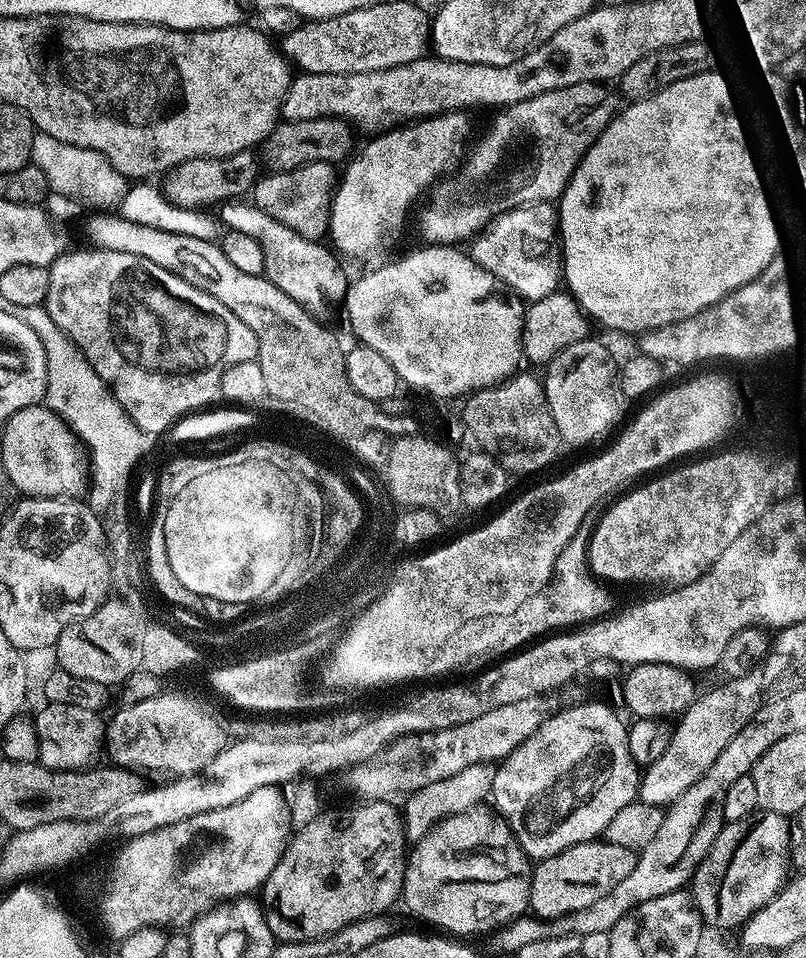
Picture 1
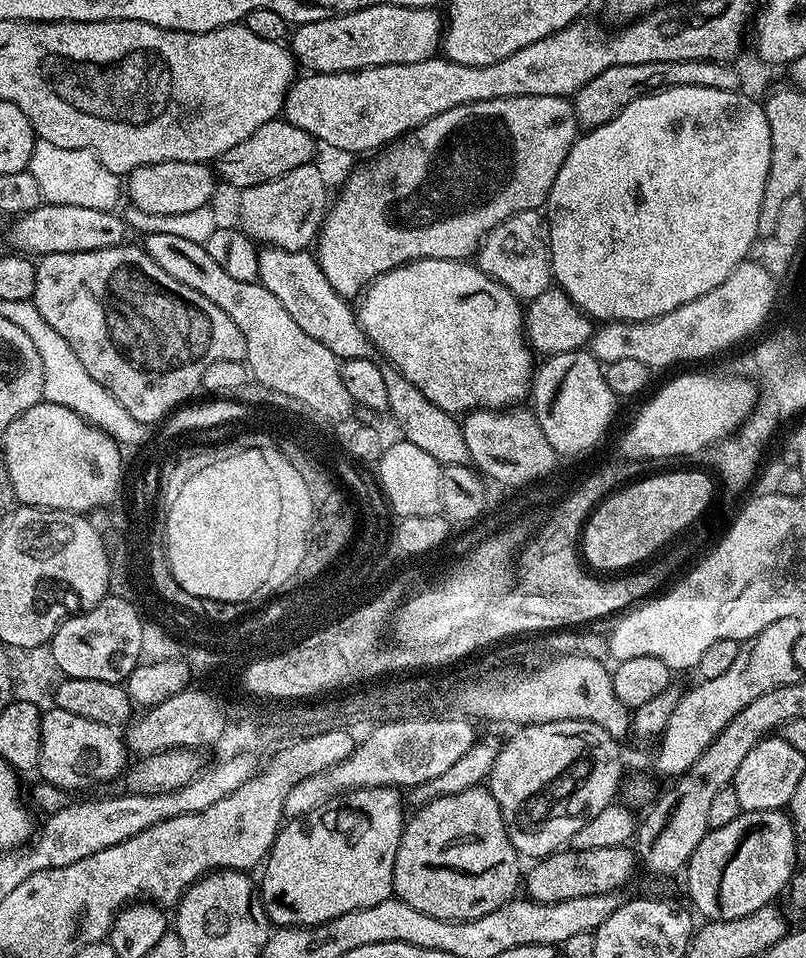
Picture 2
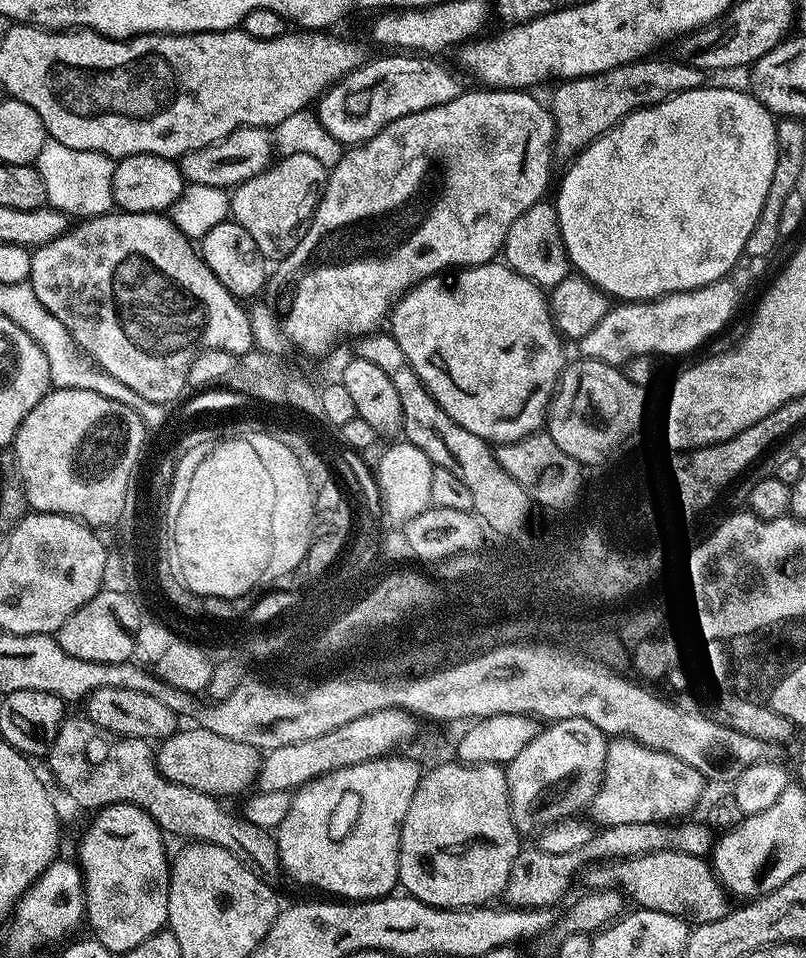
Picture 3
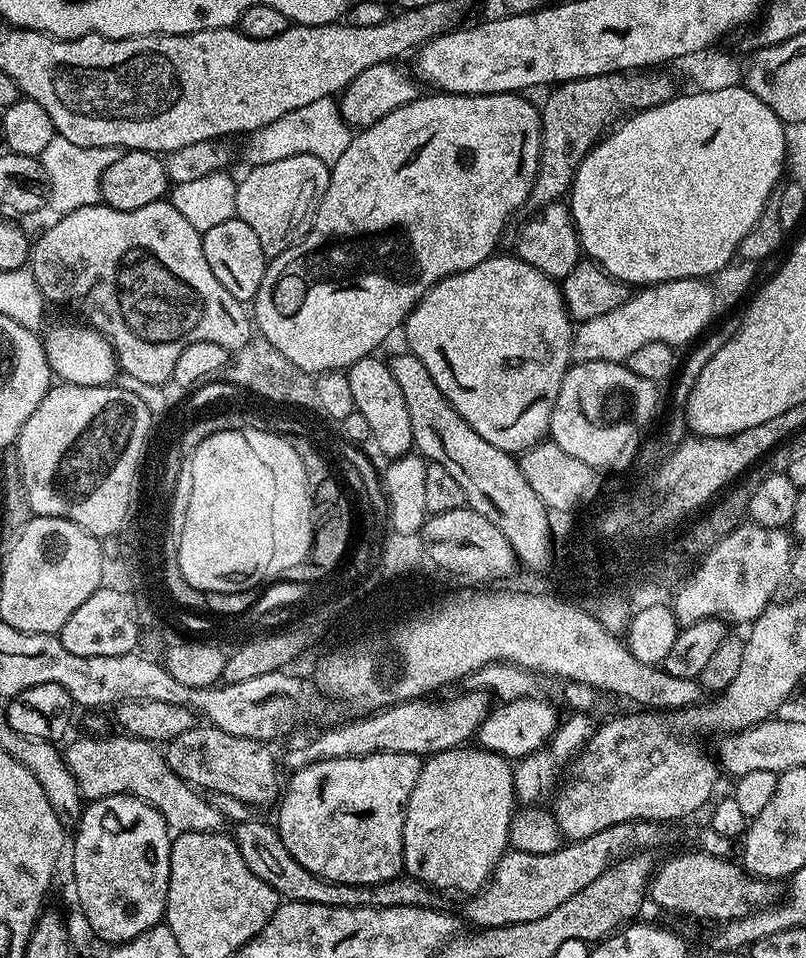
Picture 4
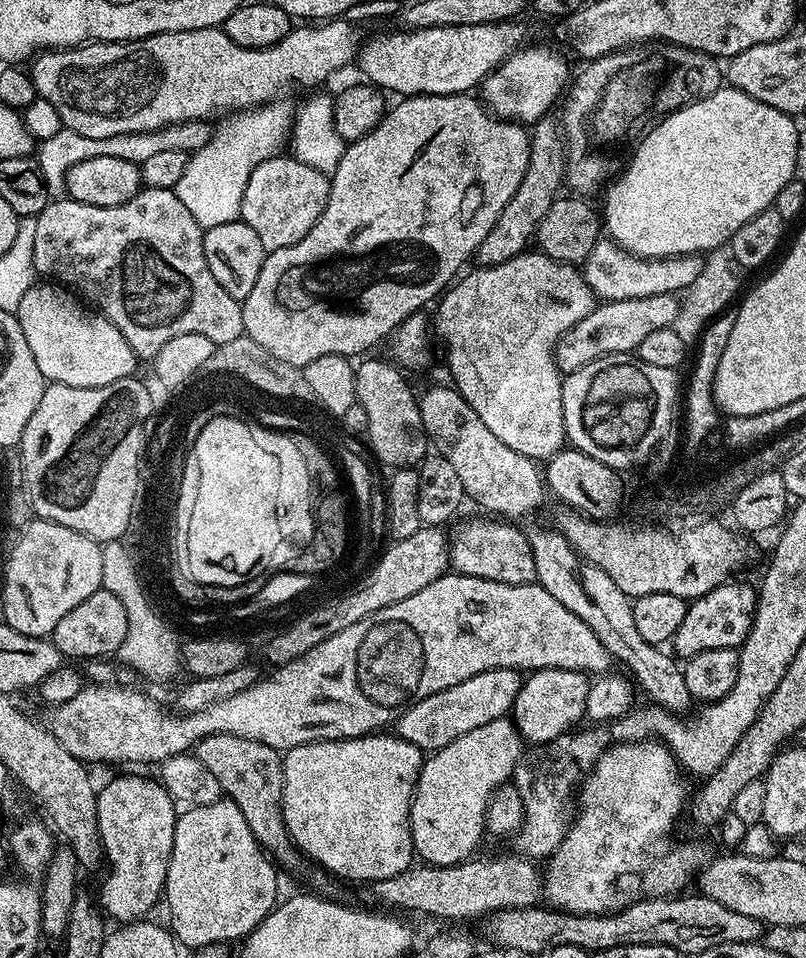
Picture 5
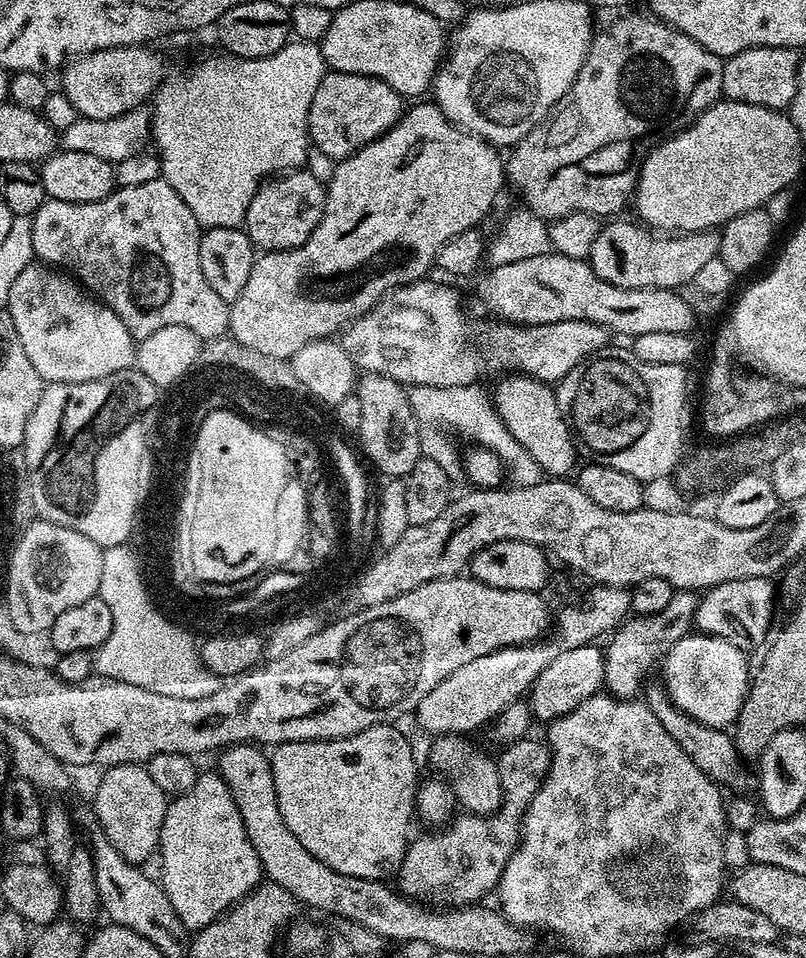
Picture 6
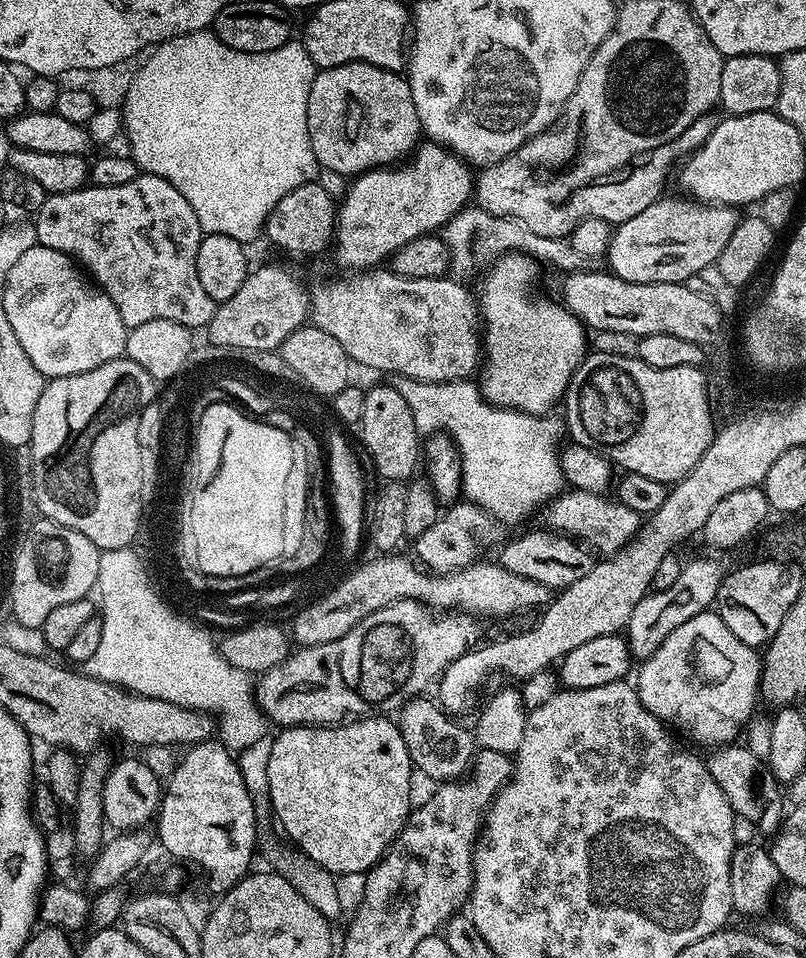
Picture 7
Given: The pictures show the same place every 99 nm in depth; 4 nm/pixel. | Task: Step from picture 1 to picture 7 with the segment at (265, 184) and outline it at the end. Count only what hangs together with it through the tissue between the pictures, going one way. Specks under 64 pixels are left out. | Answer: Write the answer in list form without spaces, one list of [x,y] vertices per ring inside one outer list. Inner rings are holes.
[[[317,182],[303,184],[298,186],[298,190],[290,190],[290,194],[286,194],[286,198],[282,198],[282,202],[270,210],[263,235],[268,236],[274,247],[284,252],[293,252],[296,256],[316,256],[333,247],[337,211],[337,201]]]

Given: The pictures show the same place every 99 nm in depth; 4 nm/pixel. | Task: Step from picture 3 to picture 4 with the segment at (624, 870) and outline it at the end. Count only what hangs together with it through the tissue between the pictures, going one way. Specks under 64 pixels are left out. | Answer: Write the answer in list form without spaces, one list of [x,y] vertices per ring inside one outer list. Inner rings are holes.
[[[699,850],[684,852],[681,856],[672,856],[661,863],[652,877],[650,885],[650,900],[668,912],[677,912],[680,916],[693,916],[696,920],[716,920],[727,922],[741,920],[763,908],[771,908],[777,903],[777,885],[771,880],[759,880],[757,876],[750,876],[739,863],[731,864],[732,860],[722,856],[711,856]]]

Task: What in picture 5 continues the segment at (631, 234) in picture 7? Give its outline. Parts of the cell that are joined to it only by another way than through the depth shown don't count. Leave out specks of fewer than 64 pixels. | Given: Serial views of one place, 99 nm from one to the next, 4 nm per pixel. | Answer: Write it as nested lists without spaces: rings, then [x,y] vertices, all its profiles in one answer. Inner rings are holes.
[[[601,238],[596,241],[594,250],[584,259],[582,275],[597,301],[641,300],[655,296],[671,296],[683,293],[684,289],[698,278],[704,260],[700,258],[669,258],[666,260],[641,260],[622,250],[612,240]]]

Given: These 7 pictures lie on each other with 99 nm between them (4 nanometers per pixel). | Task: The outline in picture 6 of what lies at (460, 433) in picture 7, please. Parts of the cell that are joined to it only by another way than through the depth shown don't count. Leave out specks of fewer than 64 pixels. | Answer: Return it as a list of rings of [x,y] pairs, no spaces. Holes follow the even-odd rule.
[[[476,384],[466,386],[450,386],[449,388],[439,388],[438,386],[418,386],[411,385],[408,388],[410,406],[414,410],[414,418],[420,427],[420,454],[425,460],[438,462],[442,470],[446,470],[453,478],[464,476],[464,466],[461,453],[456,453],[456,448],[452,445],[452,440],[448,437],[448,432],[443,428],[445,424],[448,428],[453,428],[456,432],[461,432],[466,439],[472,440],[473,445],[481,448],[489,448],[496,457],[503,462],[507,475],[512,476],[511,483],[519,486],[521,484],[537,484],[542,479],[540,468],[530,458],[530,454],[510,434],[510,430],[502,422],[502,418],[496,413],[496,406],[491,395],[488,396]]]

